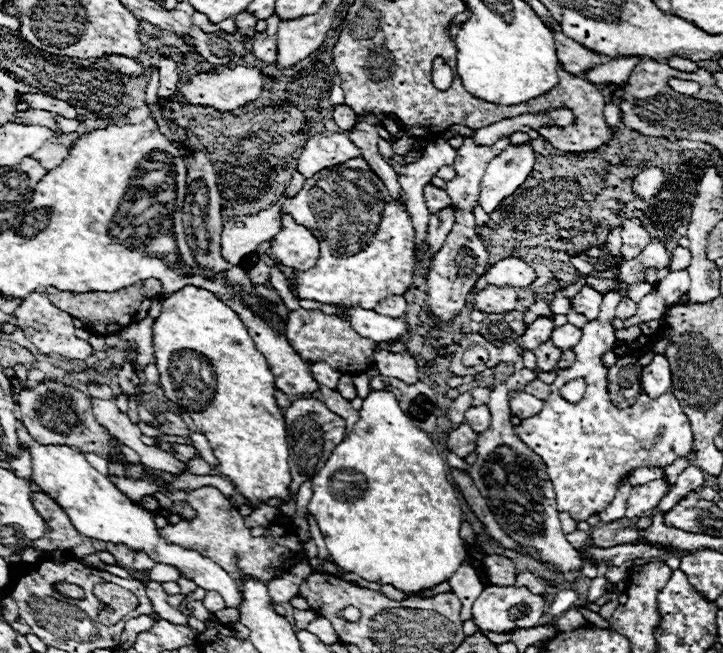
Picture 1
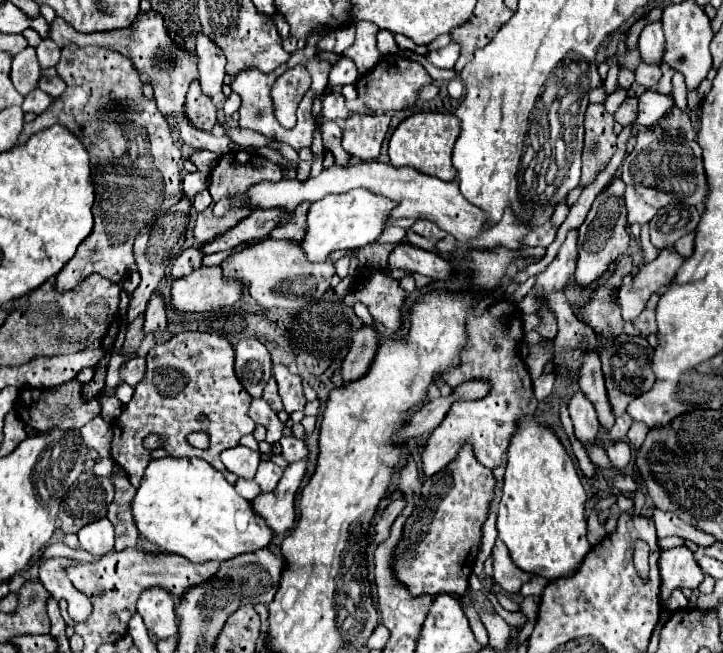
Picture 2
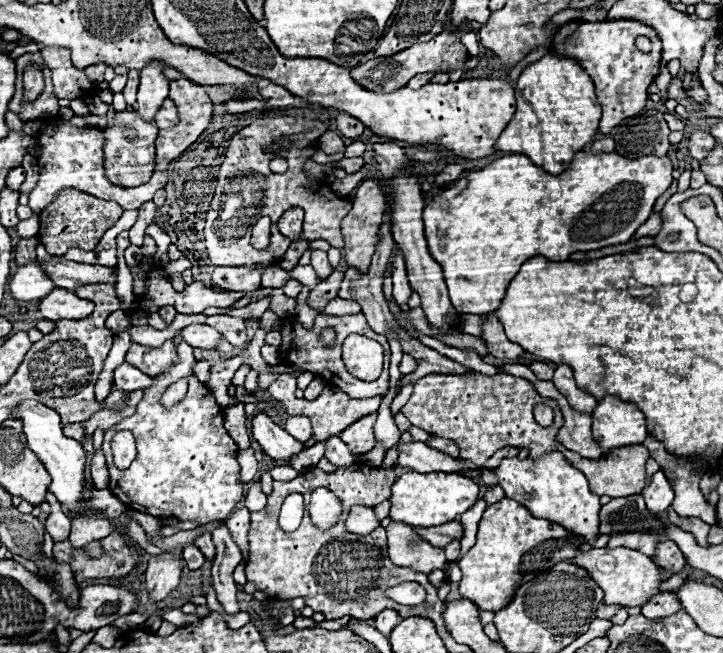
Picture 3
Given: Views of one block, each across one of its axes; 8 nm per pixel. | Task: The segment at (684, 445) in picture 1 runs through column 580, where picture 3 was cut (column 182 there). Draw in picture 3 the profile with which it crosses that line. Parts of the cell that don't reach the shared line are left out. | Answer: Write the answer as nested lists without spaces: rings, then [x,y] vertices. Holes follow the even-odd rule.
[[[178,334],[172,342],[176,346],[178,362],[154,376],[152,386],[144,388],[144,396],[132,416],[104,432],[102,450],[110,470],[108,490],[112,490],[112,494],[132,510],[152,514],[156,518],[174,516],[178,520],[198,520],[200,524],[208,524],[228,518],[244,494],[244,484],[238,482],[238,446],[224,428],[224,410],[216,404],[210,390],[190,372],[196,364],[192,346],[188,346]],[[180,378],[188,378],[188,392],[176,406],[166,408],[162,404],[162,396],[166,388]],[[120,430],[134,432],[138,444],[138,456],[128,470],[114,470],[112,462],[110,440]]]

